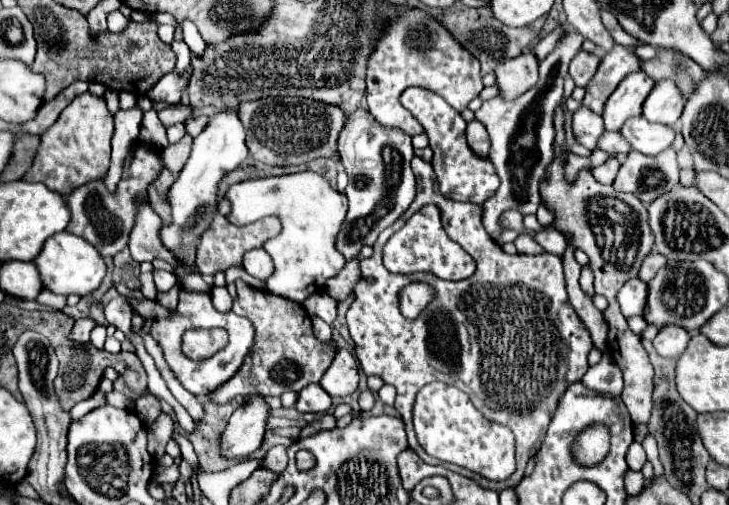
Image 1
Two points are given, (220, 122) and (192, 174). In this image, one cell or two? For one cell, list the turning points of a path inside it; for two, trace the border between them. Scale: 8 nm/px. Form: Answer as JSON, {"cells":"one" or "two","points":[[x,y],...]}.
{"cells":"one","points":[[215,148]]}

